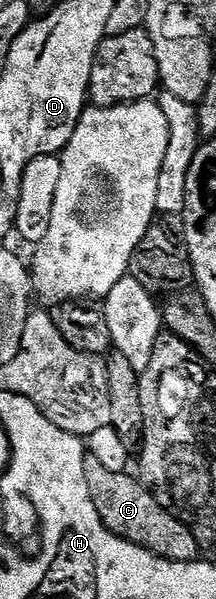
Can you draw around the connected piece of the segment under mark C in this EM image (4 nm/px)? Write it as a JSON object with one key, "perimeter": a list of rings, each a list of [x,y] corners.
{"perimeter":[[[88,452],[85,454],[83,471],[87,479],[87,491],[91,491],[91,499],[95,503],[95,511],[99,511],[99,519],[103,519],[103,523],[115,535],[151,551],[156,557],[172,561],[198,560],[195,535],[191,535],[188,527],[174,513],[164,509],[152,491],[145,488],[136,476],[129,477],[128,472],[111,471]]]}

